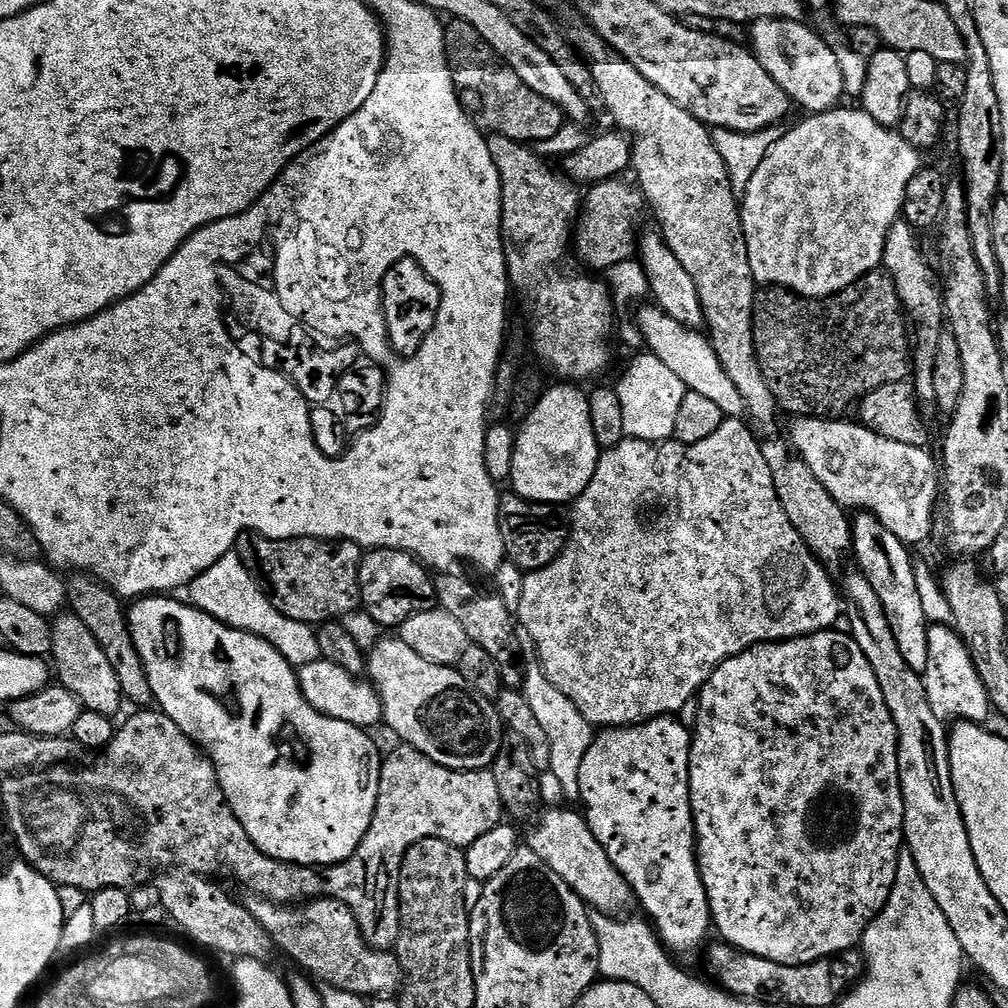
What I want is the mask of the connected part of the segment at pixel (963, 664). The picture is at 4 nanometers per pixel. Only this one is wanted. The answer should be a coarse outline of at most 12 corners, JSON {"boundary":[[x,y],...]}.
{"boundary":[[928,629],[926,698],[945,722],[987,725],[994,709],[967,644]]}

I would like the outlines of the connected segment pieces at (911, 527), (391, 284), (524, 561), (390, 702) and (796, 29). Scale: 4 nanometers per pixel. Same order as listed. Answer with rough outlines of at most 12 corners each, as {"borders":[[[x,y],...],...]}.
{"borders":[[[801,416],[790,443],[845,510],[915,546],[942,472],[927,447]],[[419,264],[384,276],[389,345],[410,357],[429,336],[440,288]],[[500,497],[507,563],[537,572],[562,554],[570,512]],[[380,640],[383,723],[426,758],[491,769],[506,725],[455,667]],[[758,20],[750,48],[808,114],[845,99],[836,48],[798,20]]]}

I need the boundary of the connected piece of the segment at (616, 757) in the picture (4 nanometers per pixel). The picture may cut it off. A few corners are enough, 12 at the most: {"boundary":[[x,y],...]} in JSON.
{"boundary":[[657,716],[582,758],[594,838],[669,953],[713,931],[693,733]]}

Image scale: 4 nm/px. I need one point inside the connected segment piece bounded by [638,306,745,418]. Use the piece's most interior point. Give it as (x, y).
(689, 352)

